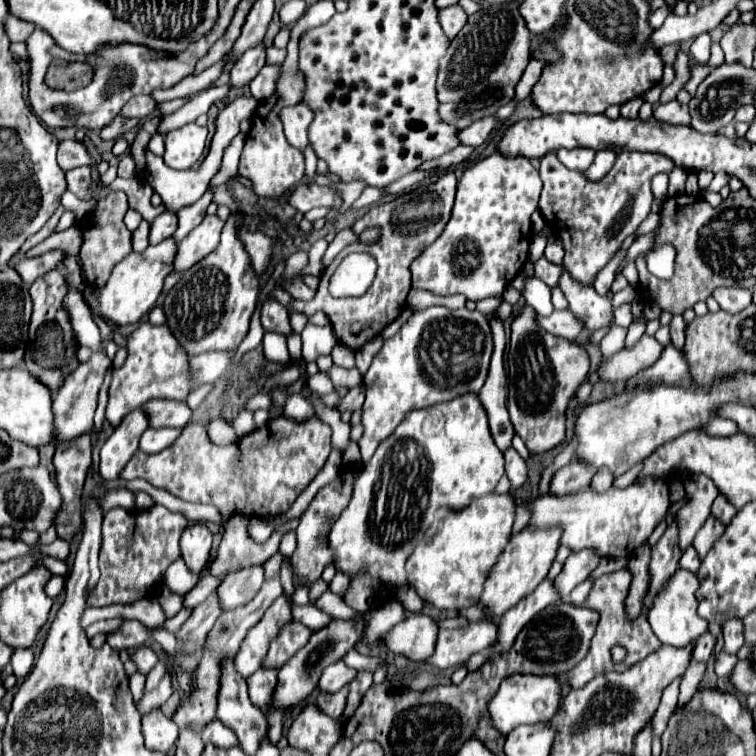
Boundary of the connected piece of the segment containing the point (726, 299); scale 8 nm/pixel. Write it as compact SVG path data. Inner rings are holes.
M720 287L720 289L714 289L712 291L712 297L728 313L742 311L744 307L748 307L752 303L752 295L750 295L748 289L728 289L728 287Z

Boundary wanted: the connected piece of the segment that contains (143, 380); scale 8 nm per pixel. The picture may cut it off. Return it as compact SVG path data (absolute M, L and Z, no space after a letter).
M142 323L130 337L128 343L128 359L122 367L114 369L112 385L108 391L108 407L106 419L116 427L122 421L122 413L126 415L132 409L142 407L142 403L150 399L172 399L186 401L190 391L194 389L190 383L190 361L188 353L178 347L170 327Z

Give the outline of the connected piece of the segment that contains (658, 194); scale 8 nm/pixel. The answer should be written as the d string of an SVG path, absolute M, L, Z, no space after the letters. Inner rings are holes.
M658 173L652 179L652 193L656 199L666 199L666 189L668 189L668 175L666 173Z

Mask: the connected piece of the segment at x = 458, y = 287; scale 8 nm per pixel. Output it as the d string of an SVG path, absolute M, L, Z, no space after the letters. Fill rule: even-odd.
M492 153L490 157L470 165L458 179L456 203L452 217L442 231L442 235L411 264L412 288L427 290L436 295L462 293L466 299L480 301L486 297L498 297L506 285L522 271L528 259L528 247L532 241L530 215L538 209L538 199L542 191L542 179L538 169L526 157L504 157Z

